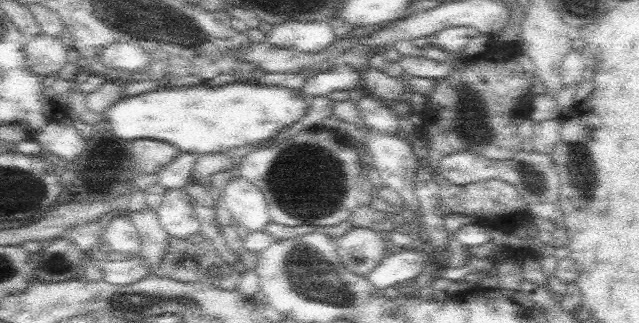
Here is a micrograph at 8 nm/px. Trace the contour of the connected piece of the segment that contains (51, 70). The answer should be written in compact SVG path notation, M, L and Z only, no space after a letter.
M42 33L27 43L26 63L42 78L58 73L67 62L69 45L60 37Z

